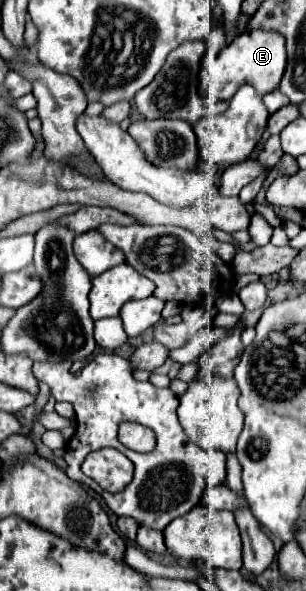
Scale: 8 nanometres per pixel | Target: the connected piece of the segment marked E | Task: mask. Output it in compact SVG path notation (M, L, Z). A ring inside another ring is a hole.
M262 29L240 33L232 43L228 43L218 53L218 57L210 65L206 65L206 59L204 59L200 67L198 77L200 77L200 95L204 101L204 116L213 115L216 112L214 110L217 102L214 101L230 101L232 95L242 85L256 87L260 95L274 91L284 75L284 69L286 69L286 47L284 47L284 37L280 33L262 31Z

